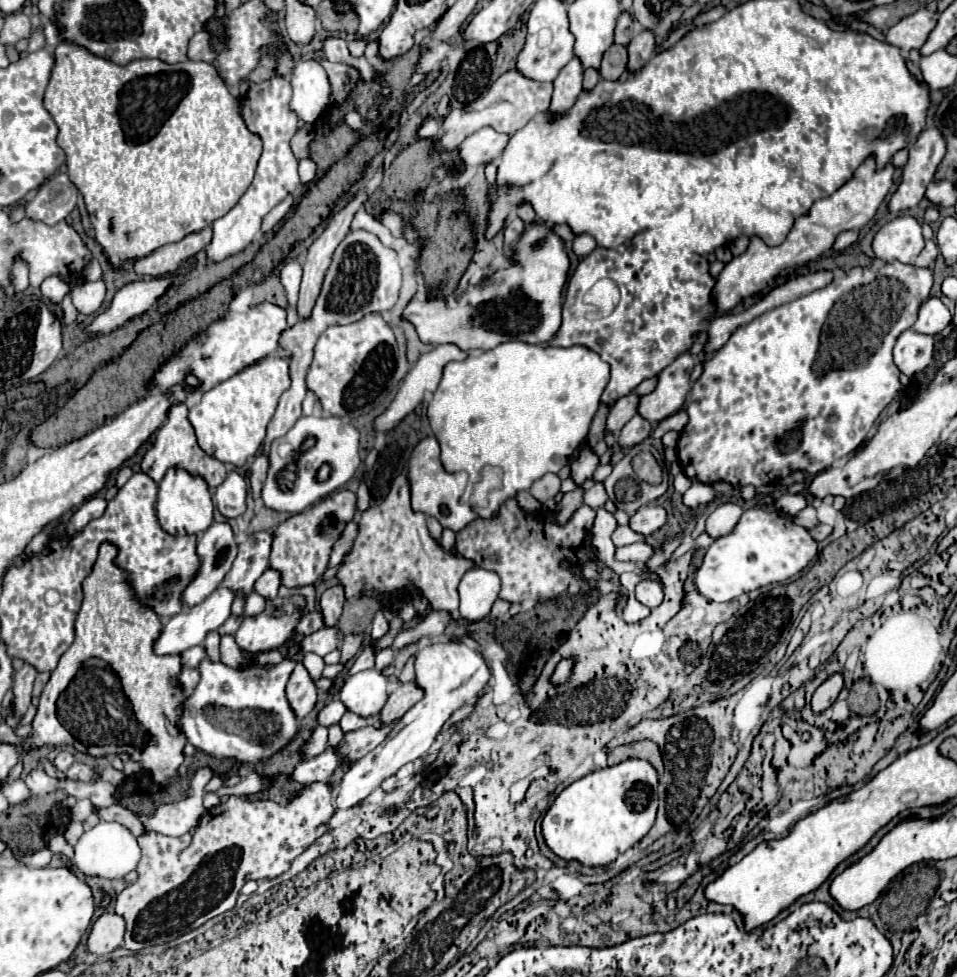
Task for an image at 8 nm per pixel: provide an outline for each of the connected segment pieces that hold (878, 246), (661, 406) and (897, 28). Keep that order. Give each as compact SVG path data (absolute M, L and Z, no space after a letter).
M897 216L881 226L873 238L875 258L891 264L893 260L913 264L925 248L921 224L913 216Z
M685 352L681 358L675 358L659 376L653 392L639 396L639 416L649 422L661 422L667 416L675 414L691 388L689 374L695 366L695 356Z
M921 8L915 14L903 18L887 32L887 42L901 48L903 52L909 52L913 48L921 48L925 44L925 38L935 28L939 20L939 12L933 8Z

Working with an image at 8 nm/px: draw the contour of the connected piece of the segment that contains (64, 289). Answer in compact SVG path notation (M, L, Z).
M53 274L43 280L41 292L51 304L59 304L63 300L63 296L69 292L69 284L59 274Z

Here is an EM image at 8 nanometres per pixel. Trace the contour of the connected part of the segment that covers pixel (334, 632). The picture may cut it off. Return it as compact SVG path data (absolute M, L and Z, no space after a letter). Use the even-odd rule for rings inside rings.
M337 626L323 627L311 636L311 645L308 645L308 639L310 639L310 636L304 637L298 643L302 650L304 652L313 652L323 657L339 646L339 642L341 642L341 630Z

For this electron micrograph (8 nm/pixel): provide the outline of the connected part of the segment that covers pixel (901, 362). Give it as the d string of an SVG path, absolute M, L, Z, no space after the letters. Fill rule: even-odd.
M913 328L905 330L893 348L893 360L897 368L905 376L913 376L915 372L921 372L933 356L933 344L935 338L927 334L919 334Z

